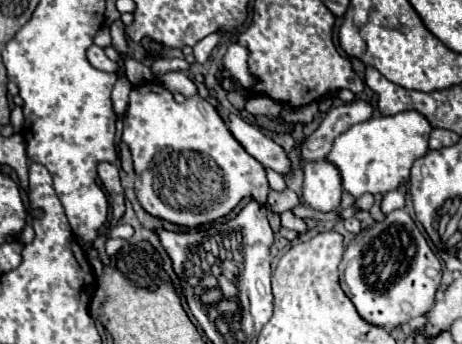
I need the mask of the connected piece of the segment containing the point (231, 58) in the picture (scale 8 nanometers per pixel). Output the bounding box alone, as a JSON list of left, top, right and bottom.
[224,43,254,89]

